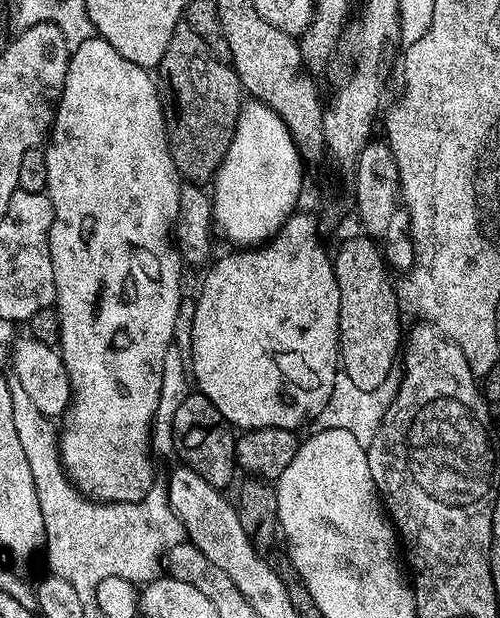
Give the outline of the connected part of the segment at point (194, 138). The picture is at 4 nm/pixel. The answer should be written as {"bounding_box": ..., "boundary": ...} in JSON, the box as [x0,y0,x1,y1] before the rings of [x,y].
{"bounding_box":[156,23,244,183],"boundary":[[[179,23],[164,51],[162,62],[156,67],[156,77],[160,82],[166,138],[179,174],[190,183],[209,182],[228,154],[229,144],[232,143],[237,119],[244,104],[244,90],[238,73],[230,65],[220,63],[220,59],[216,59],[212,51],[208,51],[204,39],[200,39],[200,35],[196,35],[190,25]]]}

